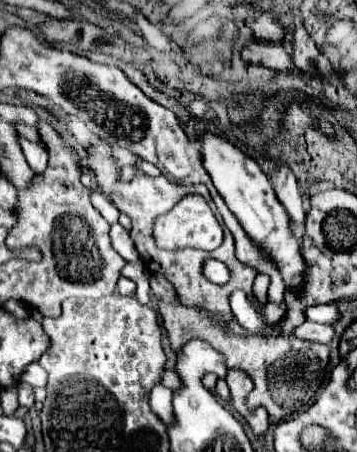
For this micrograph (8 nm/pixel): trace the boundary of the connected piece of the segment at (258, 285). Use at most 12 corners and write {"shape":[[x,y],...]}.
{"shape":[[257,275],[253,283],[255,297],[265,303],[269,277]]}

